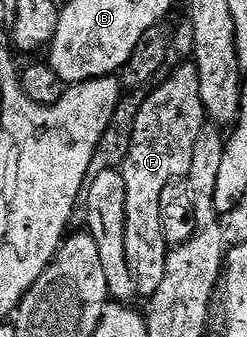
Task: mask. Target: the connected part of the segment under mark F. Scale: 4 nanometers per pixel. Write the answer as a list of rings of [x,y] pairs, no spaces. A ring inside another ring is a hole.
[[[181,63],[152,94],[140,102],[140,110],[132,124],[132,138],[119,173],[125,180],[125,257],[133,277],[134,287],[141,298],[147,299],[158,291],[162,275],[166,273],[166,259],[170,248],[162,231],[160,200],[162,187],[171,181],[187,178],[190,158],[194,153],[194,139],[206,123],[206,114],[198,71],[195,64]]]

